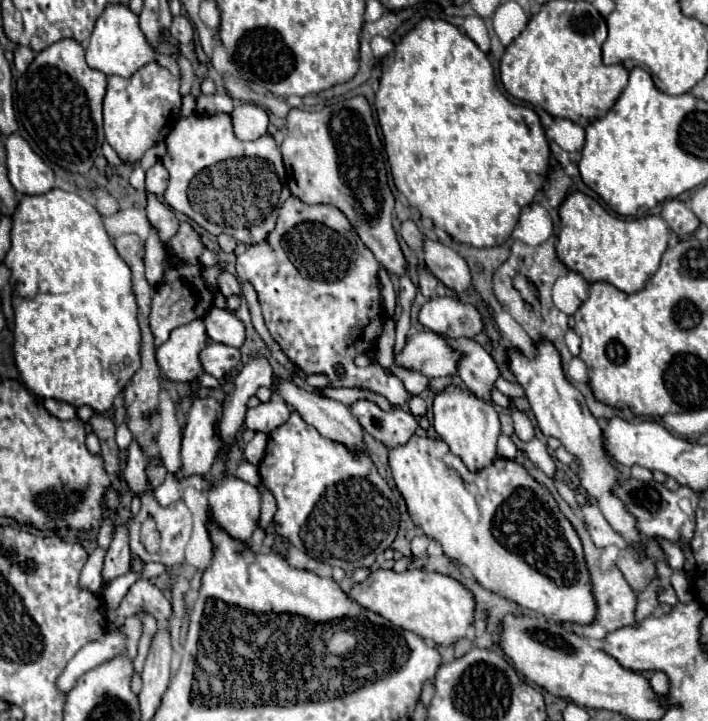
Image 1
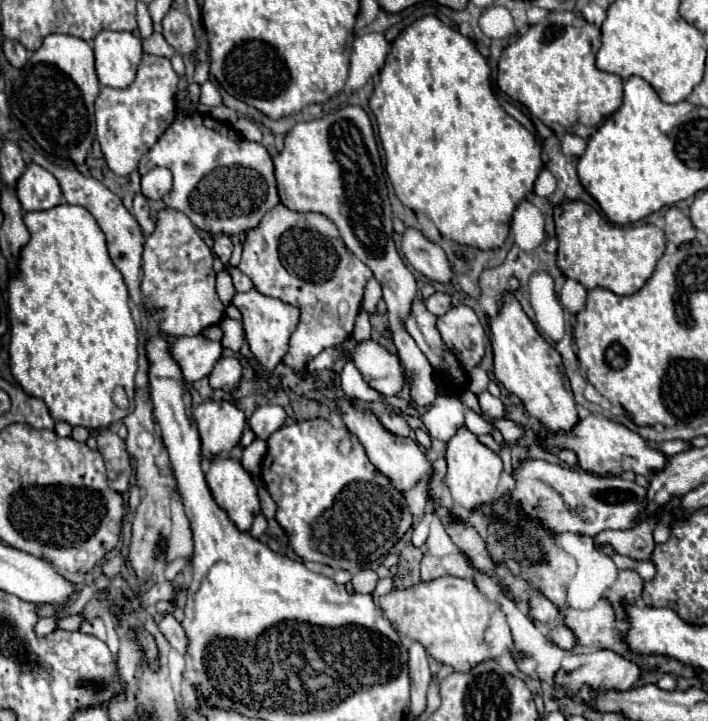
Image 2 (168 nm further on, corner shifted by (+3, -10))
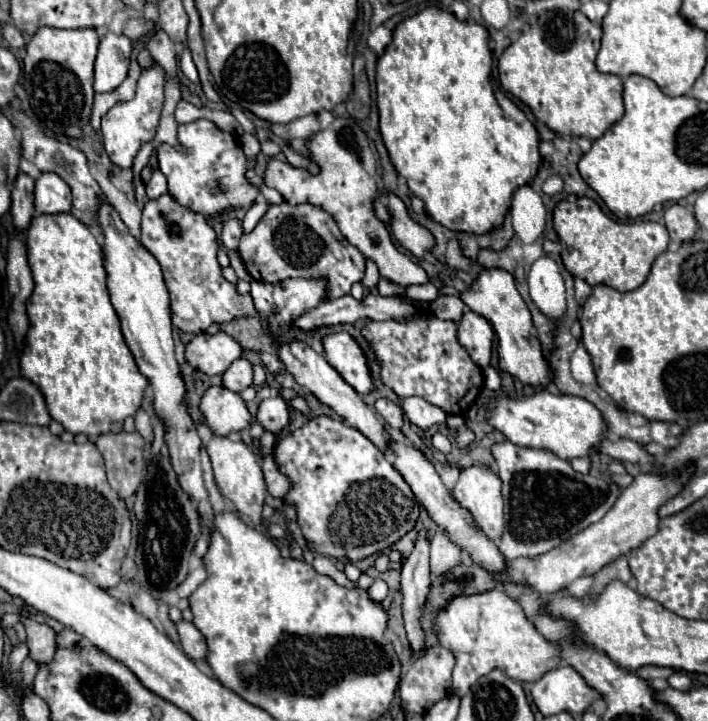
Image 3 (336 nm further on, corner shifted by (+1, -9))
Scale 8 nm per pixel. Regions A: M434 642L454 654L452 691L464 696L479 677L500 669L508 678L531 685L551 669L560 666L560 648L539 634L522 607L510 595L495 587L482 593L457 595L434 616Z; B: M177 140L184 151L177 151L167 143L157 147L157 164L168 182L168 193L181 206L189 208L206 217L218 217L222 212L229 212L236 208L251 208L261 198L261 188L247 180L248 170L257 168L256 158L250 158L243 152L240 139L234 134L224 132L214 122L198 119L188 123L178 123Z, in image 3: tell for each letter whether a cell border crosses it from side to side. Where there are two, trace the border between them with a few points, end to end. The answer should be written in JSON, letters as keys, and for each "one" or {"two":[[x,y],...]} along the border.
{"A":"one","B":"one"}

